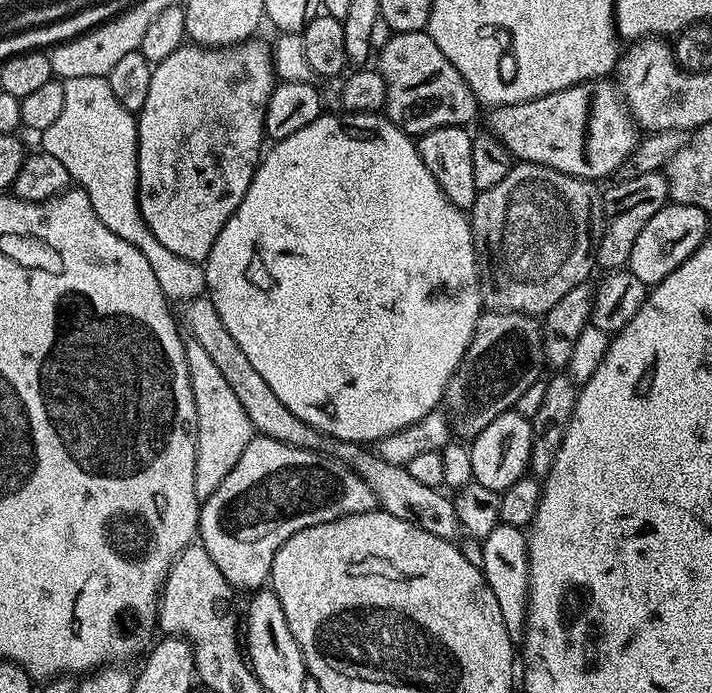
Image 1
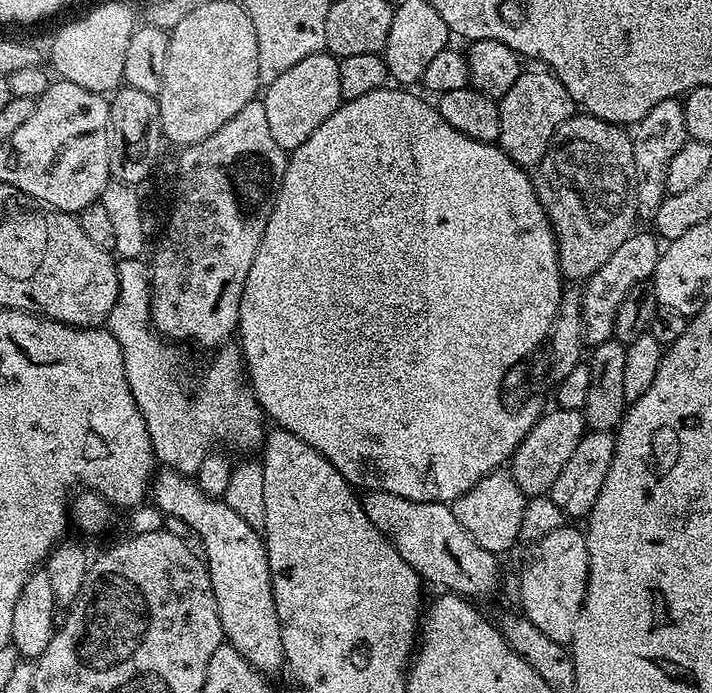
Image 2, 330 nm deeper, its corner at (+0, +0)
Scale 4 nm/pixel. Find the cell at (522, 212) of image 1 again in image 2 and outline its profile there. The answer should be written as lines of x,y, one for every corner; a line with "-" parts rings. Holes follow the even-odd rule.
574,114
568,120
564,120
562,126
558,126
552,143
554,146
549,148
546,155
536,163
535,169
531,173
532,185
536,191
536,197
540,199
540,204
544,208
544,213
548,216
548,221
552,224
552,232
556,236
556,249
558,250
561,277
568,282
583,282
594,274
594,270
598,270
598,266
602,266
602,262
606,262
606,258
610,258
610,254
614,254
614,250
618,250
618,246
622,246
622,242
626,242
626,238
631,236
634,229
637,227
636,179
634,178
632,137
619,124
611,124
597,116

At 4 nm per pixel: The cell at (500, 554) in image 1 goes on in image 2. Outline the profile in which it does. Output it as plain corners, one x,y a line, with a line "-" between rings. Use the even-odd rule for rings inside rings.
565,526
546,534
538,543
527,549
524,569
520,572
520,604
523,615
546,638
568,646
572,643
574,626
584,605
588,585
588,551
581,529

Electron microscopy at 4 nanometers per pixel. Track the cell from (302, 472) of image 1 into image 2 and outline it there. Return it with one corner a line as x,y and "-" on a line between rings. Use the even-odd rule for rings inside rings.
369,491
363,497
362,503
370,522
388,539
402,554
402,558
411,568
420,575
421,581
437,584
440,590
465,598
477,598
476,596
488,596
500,584
500,564
497,553
486,550
470,538
470,530
464,529
462,522
454,518
451,507
448,504
438,502
414,502
410,498
402,498
398,494
389,492

